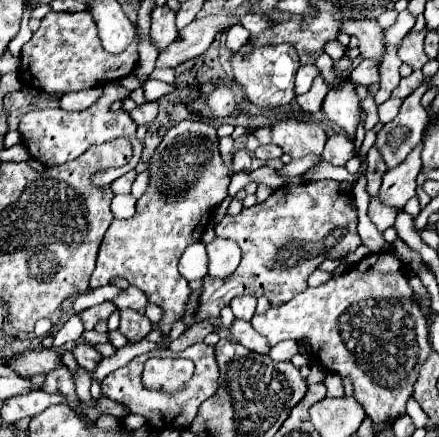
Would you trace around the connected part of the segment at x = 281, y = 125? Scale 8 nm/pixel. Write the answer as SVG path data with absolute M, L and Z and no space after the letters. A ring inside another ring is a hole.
M284 119L272 127L272 141L284 149L292 159L300 159L306 155L322 157L322 149L326 145L326 131L320 125L304 125L298 119Z

